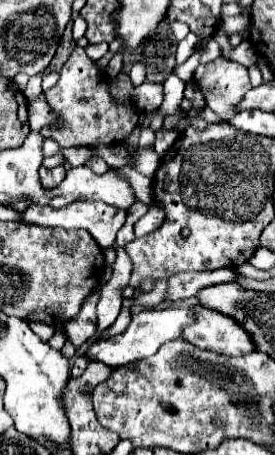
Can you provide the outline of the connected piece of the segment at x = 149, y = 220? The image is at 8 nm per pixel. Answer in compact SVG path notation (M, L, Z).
M151 203L149 205L149 211L133 227L135 237L143 237L145 233L151 233L151 229L157 229L157 225L161 225L161 221L163 221L163 213L161 213L159 205L157 203Z

